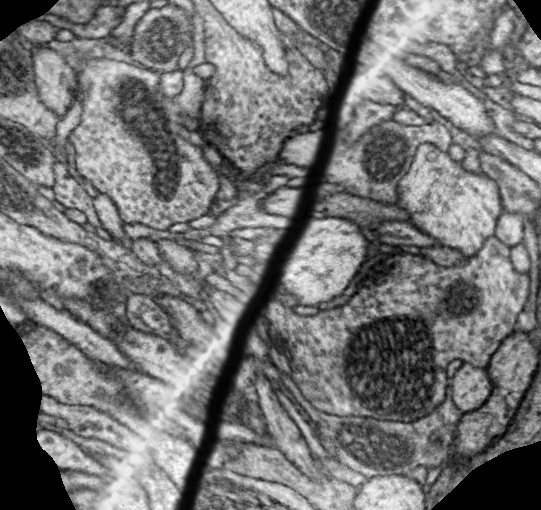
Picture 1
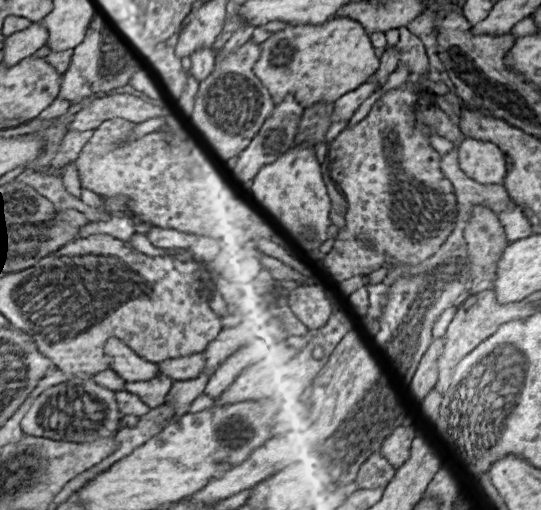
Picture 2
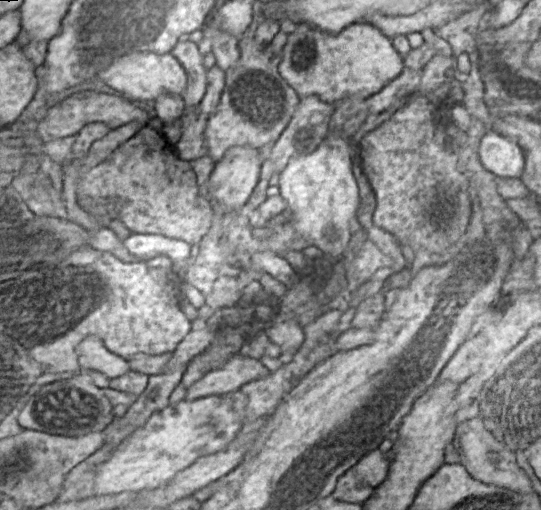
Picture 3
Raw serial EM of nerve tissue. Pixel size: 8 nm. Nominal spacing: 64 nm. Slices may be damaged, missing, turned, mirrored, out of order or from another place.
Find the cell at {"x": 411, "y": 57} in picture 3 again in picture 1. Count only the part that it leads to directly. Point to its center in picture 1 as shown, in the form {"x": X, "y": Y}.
{"x": 451, "y": 258}

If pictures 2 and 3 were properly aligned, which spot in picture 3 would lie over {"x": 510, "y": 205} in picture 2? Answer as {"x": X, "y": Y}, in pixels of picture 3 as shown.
{"x": 526, "y": 199}

